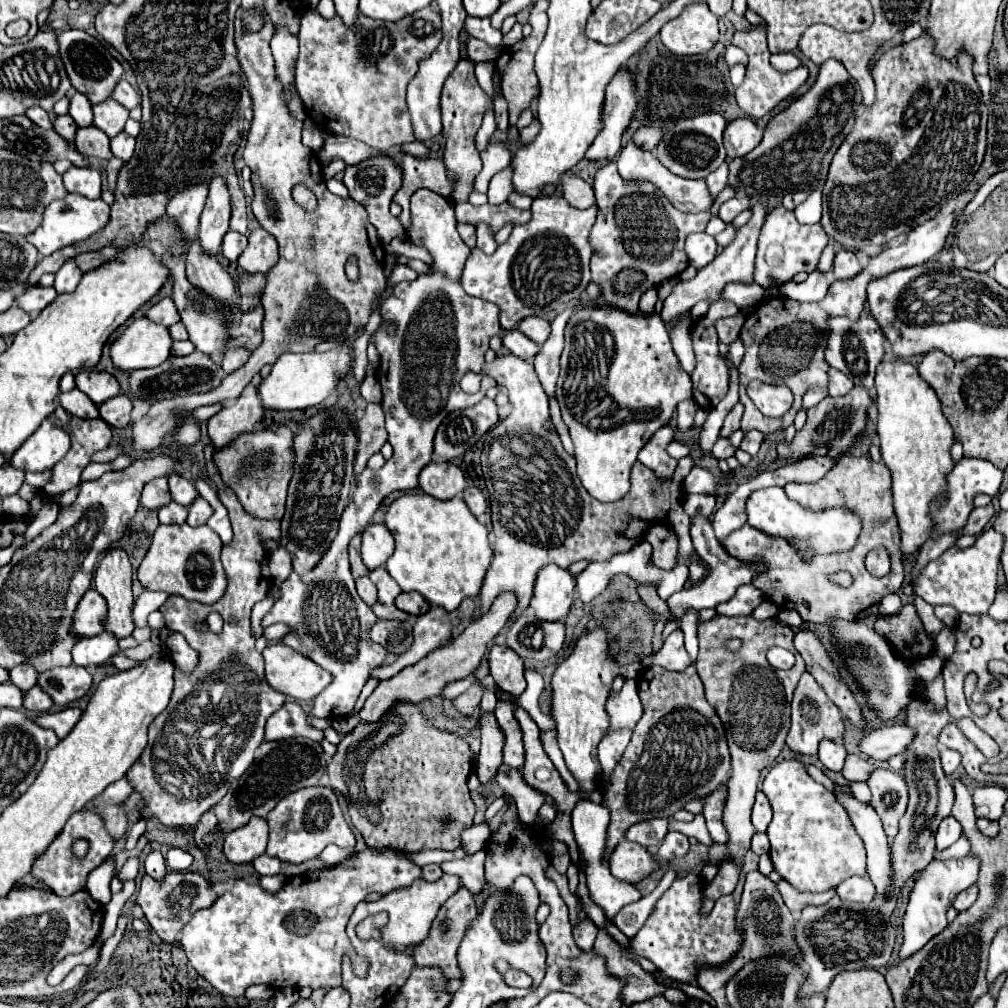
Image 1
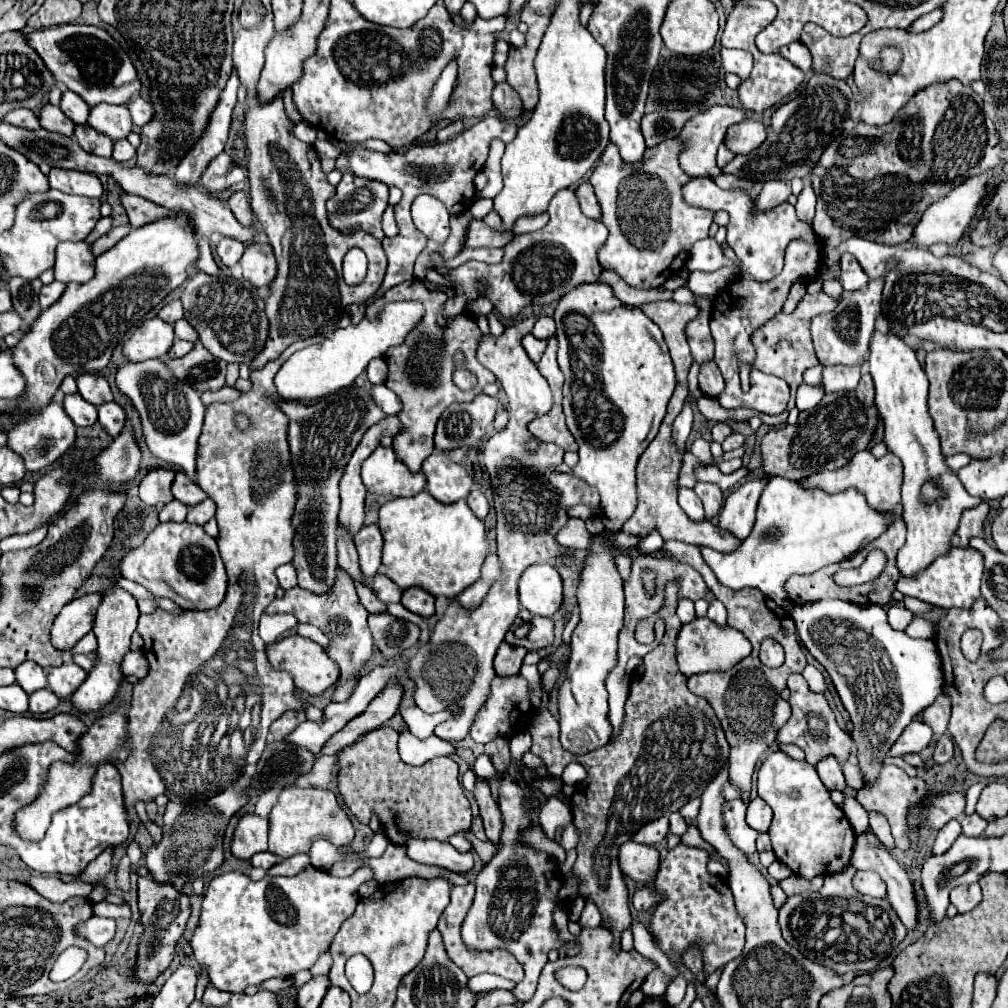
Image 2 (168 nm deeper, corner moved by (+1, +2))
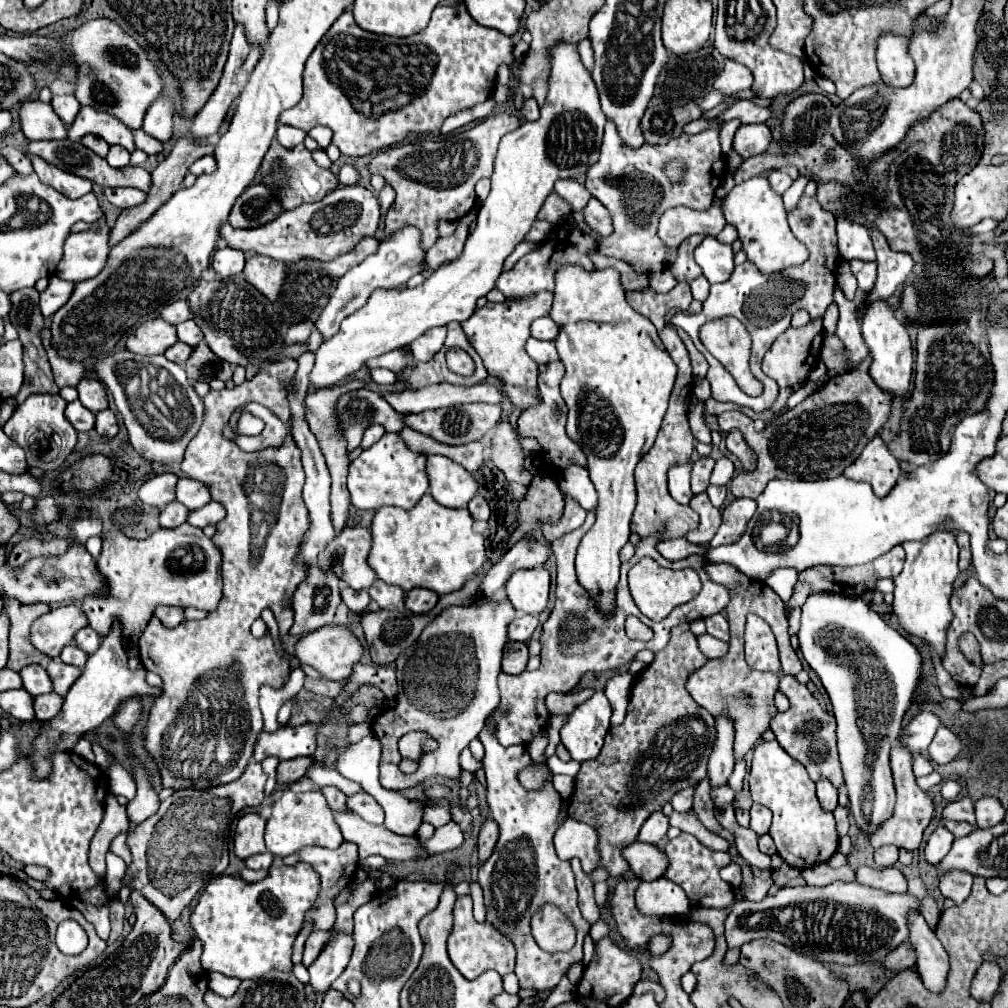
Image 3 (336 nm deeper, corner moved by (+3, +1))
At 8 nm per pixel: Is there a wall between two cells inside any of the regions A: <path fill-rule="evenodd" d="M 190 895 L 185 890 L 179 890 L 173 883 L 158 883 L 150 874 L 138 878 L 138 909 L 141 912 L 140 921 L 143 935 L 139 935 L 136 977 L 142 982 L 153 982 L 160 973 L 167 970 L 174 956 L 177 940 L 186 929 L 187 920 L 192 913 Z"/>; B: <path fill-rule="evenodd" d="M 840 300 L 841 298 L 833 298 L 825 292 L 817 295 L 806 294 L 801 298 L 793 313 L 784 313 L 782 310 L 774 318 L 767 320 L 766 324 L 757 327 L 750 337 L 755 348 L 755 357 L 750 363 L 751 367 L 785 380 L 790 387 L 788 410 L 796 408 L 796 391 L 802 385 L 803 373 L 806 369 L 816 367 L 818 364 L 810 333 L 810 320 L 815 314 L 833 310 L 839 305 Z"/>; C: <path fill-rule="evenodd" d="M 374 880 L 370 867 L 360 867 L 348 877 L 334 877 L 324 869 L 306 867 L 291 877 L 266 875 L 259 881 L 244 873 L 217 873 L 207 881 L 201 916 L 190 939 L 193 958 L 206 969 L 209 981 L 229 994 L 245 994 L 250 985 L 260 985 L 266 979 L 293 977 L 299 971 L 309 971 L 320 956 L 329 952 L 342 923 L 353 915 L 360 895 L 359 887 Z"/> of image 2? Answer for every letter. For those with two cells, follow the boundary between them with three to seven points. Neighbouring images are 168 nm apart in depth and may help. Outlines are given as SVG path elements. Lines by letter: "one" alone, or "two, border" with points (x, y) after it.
A: one
B: one
C: one

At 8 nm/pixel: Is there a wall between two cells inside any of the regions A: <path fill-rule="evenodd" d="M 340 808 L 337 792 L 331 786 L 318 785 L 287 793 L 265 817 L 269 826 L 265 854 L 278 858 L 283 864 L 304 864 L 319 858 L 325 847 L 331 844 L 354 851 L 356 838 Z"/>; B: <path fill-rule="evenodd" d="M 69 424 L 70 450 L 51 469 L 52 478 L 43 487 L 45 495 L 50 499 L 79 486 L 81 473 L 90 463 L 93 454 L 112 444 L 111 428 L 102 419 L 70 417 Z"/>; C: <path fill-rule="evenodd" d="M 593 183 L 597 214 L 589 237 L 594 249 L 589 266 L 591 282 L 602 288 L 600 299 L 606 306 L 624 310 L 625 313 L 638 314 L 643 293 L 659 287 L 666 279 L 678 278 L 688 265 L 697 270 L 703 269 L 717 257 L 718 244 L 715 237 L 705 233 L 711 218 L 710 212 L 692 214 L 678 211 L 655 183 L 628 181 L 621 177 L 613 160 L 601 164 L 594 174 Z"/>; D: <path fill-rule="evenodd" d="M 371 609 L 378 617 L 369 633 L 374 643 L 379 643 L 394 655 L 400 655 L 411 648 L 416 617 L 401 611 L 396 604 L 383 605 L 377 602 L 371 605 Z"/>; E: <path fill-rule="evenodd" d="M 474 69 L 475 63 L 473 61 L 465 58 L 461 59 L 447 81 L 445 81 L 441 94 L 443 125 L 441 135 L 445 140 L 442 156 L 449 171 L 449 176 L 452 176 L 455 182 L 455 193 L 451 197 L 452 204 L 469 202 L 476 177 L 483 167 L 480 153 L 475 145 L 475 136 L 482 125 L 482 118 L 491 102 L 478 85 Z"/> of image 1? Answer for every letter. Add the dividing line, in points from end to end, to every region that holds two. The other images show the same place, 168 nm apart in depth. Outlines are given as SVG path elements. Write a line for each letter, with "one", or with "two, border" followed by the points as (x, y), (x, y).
A: one
B: one
C: two, border (704, 232), (693, 232), (684, 242), (684, 252), (689, 264)
D: two, border (411, 617), (405, 620), (378, 619)
E: one

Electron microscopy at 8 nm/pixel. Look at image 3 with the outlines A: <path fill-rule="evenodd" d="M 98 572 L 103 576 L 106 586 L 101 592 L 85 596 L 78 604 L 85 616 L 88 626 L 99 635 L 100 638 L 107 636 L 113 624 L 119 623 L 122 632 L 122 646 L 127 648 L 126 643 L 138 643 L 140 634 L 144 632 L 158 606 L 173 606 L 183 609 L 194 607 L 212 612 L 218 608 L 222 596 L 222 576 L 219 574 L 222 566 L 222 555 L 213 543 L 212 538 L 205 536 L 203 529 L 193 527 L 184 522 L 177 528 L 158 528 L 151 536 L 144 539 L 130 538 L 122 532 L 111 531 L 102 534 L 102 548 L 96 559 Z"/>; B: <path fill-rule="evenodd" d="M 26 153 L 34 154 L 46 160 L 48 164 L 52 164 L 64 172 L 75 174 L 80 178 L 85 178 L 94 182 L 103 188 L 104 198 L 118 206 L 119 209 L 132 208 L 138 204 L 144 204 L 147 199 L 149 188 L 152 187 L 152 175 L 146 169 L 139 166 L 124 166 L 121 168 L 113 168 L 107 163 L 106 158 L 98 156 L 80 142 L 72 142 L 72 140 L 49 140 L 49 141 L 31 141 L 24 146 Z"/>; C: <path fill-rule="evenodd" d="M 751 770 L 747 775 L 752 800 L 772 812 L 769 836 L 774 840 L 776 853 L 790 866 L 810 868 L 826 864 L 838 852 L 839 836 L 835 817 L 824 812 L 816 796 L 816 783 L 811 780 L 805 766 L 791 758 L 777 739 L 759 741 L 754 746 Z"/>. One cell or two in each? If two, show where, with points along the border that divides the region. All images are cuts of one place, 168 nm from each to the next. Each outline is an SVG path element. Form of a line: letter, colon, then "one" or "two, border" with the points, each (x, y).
A: one
B: two, border (103, 189), (106, 186), (129, 186), (141, 189), (145, 193)
C: one

